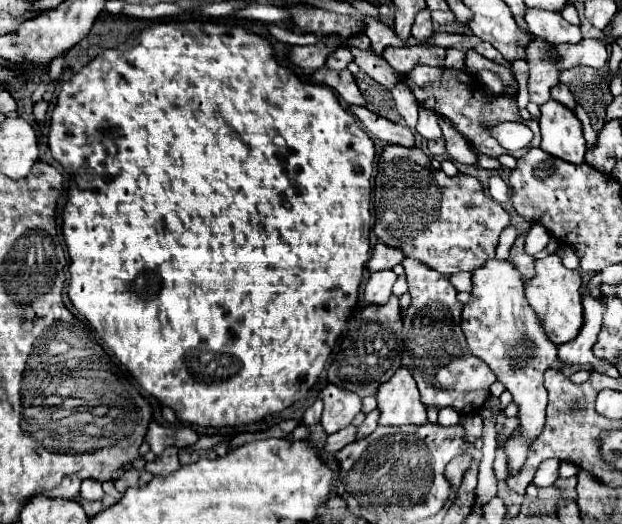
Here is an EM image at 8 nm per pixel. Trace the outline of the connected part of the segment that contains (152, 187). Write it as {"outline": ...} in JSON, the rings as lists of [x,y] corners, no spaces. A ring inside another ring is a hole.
{"outline":[[[159,23],[159,25],[153,25],[149,29],[143,29],[137,35],[131,35],[123,45],[119,45],[115,49],[107,49],[103,55],[95,57],[77,75],[73,75],[69,81],[65,81],[61,85],[61,91],[57,95],[57,107],[53,109],[53,115],[51,115],[49,147],[53,151],[53,157],[65,169],[73,171],[71,173],[73,183],[69,185],[69,199],[67,199],[67,205],[63,209],[63,237],[65,237],[69,257],[71,257],[71,265],[69,265],[71,281],[67,285],[67,295],[69,295],[73,307],[79,311],[79,315],[85,317],[91,323],[91,327],[113,349],[117,359],[129,369],[133,379],[147,391],[147,395],[151,395],[159,403],[171,407],[181,423],[203,429],[203,431],[217,431],[217,429],[223,429],[223,427],[239,429],[243,425],[257,423],[257,421],[265,419],[271,413],[279,413],[279,411],[287,409],[289,405],[293,405],[295,401],[299,401],[307,395],[307,391],[315,385],[321,371],[325,369],[327,357],[331,355],[331,349],[335,347],[347,319],[351,317],[351,313],[353,313],[353,309],[359,301],[359,285],[363,281],[363,271],[365,271],[365,263],[369,261],[369,249],[371,249],[369,233],[371,233],[373,217],[369,209],[371,209],[373,189],[371,181],[376,150],[369,135],[359,125],[357,117],[341,107],[341,103],[339,103],[339,99],[337,99],[332,89],[315,85],[315,83],[301,83],[299,77],[291,69],[281,67],[275,61],[271,43],[267,39],[263,39],[263,37],[243,29],[243,27],[233,27],[233,25],[223,25],[223,23],[201,23],[195,29],[181,29],[175,23]],[[281,133],[287,141],[285,147],[277,147],[273,143],[273,139]],[[285,203],[291,203],[291,209],[287,209]]]}

